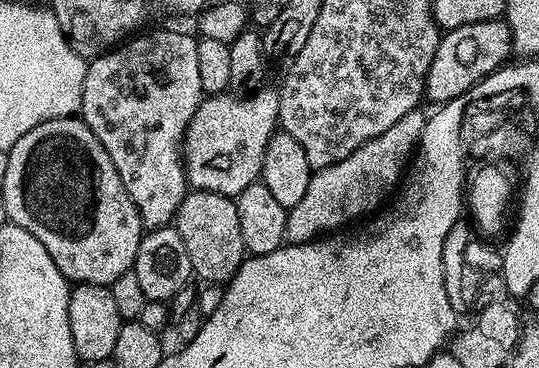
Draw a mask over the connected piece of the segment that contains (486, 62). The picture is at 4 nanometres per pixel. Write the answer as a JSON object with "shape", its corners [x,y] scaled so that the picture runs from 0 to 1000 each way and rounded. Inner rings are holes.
{"shape":[[[939,52],[902,54],[900,60],[870,60],[846,76],[831,76],[816,95],[811,147],[803,147],[803,171],[796,177],[796,201],[785,236],[790,269],[801,272],[801,285],[829,283],[840,266],[863,255],[889,217],[900,217],[907,201],[950,160],[948,152],[948,76]]]}

